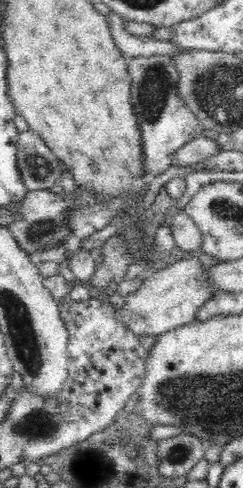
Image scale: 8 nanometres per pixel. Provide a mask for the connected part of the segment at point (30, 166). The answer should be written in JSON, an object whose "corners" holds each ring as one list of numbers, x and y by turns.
{"corners":[[30,129,19,132,16,150,19,174,27,192,50,190,59,183,65,168,39,134]]}

